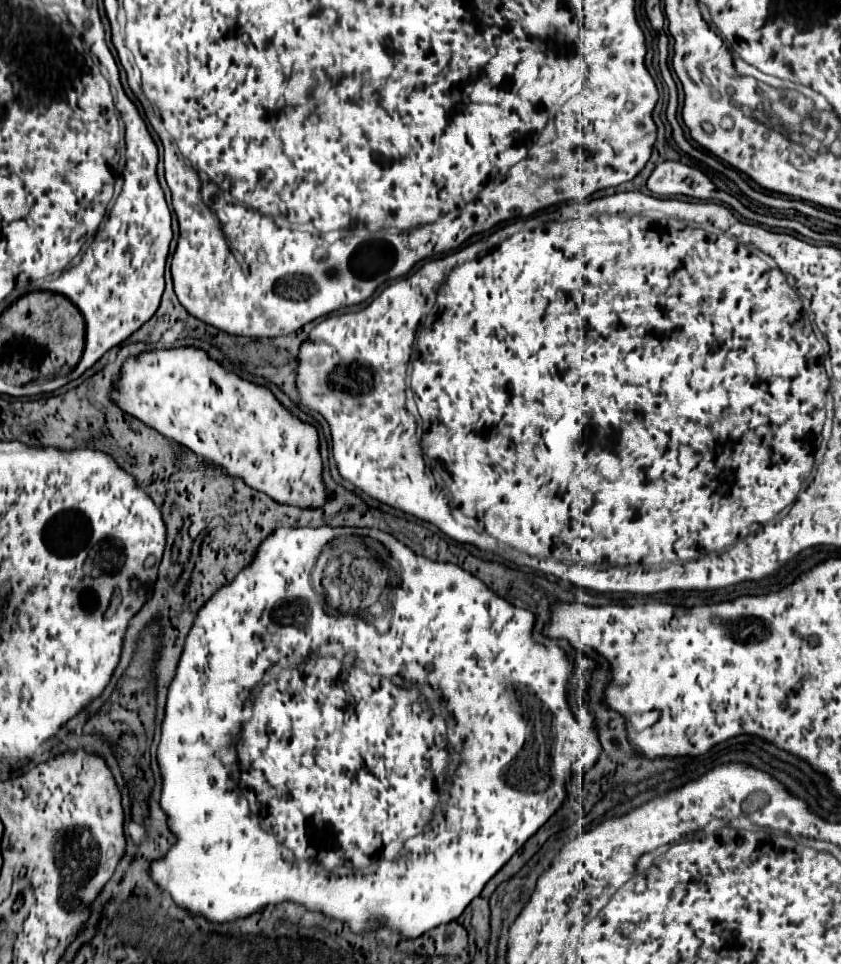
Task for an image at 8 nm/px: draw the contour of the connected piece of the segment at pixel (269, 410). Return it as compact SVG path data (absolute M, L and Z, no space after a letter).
M181 347L147 351L135 359L127 359L123 365L121 381L113 391L113 399L117 399L115 403L125 413L157 429L167 439L191 449L199 457L221 465L229 475L241 477L249 487L267 493L279 503L297 507L321 507L327 499L327 489L321 481L323 465L319 457L319 437L315 427L291 417L269 389L253 385L235 373L225 371L201 349Z

